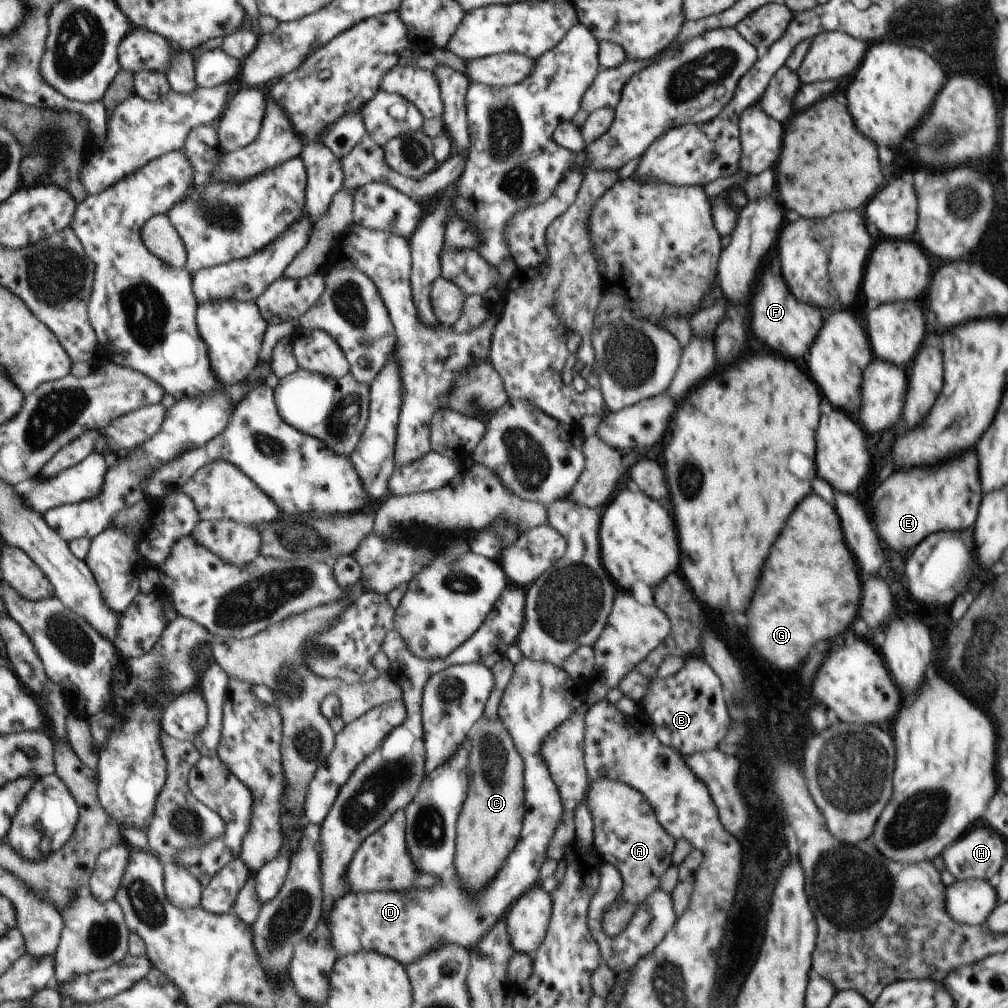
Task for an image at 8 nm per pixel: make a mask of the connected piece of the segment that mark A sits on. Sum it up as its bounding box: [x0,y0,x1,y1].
[585,779,676,937]

